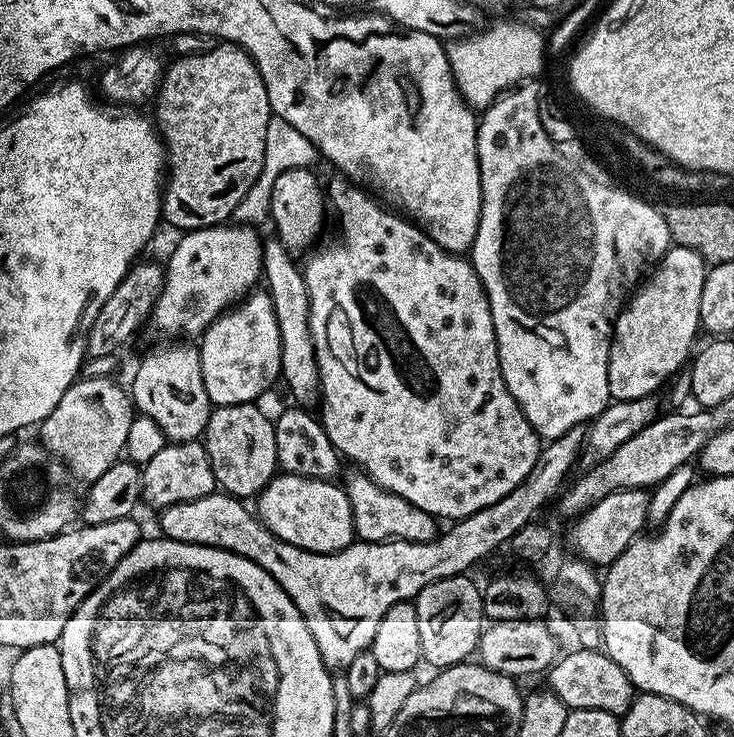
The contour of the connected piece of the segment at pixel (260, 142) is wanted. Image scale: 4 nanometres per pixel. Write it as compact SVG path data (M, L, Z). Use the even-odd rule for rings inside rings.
M220 42L215 46L217 48L208 48L205 52L196 50L191 54L181 55L176 58L180 60L174 61L173 64L171 61L165 67L164 76L160 79L160 91L156 93L154 101L154 107L156 107L154 123L157 132L160 133L160 139L164 141L166 153L166 183L162 188L162 220L165 225L173 224L174 227L180 228L179 230L214 228L218 224L225 223L231 217L234 206L238 206L238 202L242 202L242 198L246 198L250 186L254 186L254 182L262 170L262 154L266 150L266 126L273 118L270 98L266 86L262 82L262 74L258 74L258 66L252 61L247 50L227 42Z

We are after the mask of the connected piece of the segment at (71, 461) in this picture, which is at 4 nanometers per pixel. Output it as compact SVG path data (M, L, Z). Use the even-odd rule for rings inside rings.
M84 374L62 394L58 406L38 425L38 440L49 457L64 465L73 481L81 480L81 485L87 486L102 478L125 455L126 434L130 434L133 415L134 405L125 385L123 388L115 384L108 376Z

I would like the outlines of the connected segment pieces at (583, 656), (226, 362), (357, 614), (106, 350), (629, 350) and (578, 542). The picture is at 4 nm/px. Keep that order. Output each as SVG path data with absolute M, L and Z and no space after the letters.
M577 647L559 657L548 669L547 687L568 709L585 708L586 710L606 710L610 714L623 717L624 712L632 704L634 689L630 678L626 678L626 670L618 666L603 650L588 650Z
M253 291L229 308L223 316L219 316L199 337L198 347L202 362L202 382L206 382L206 394L212 399L213 405L251 404L259 401L259 396L281 375L278 318L267 291Z
M583 427L571 428L562 438L547 441L541 447L538 458L534 462L534 470L526 474L526 478L506 498L498 498L494 506L486 506L474 514L470 514L464 520L455 521L451 525L449 532L441 531L437 539L430 542L410 542L409 540L381 540L378 544L367 542L353 542L337 552L311 552L302 550L293 544L282 542L271 532L266 525L261 522L260 517L244 509L245 501L235 496L229 496L223 491L217 490L209 494L206 498L198 498L190 502L178 502L174 506L163 509L159 513L160 528L165 537L169 540L186 542L187 544L205 544L211 548L221 548L227 552L233 552L239 556L250 558L298 606L306 626L310 626L310 634L314 634L314 642L318 642L318 654L322 654L322 662L329 670L347 670L350 662L358 658L358 654L369 651L374 642L374 634L378 630L378 622L394 606L403 600L415 601L416 595L426 586L430 586L434 581L451 576L463 576L479 562L483 556L491 554L495 548L507 545L518 530L534 520L536 511L561 491L565 483L564 475L575 466L576 460L581 459L584 438L586 432Z
M139 261L128 269L127 276L119 283L118 289L110 294L106 305L98 312L94 325L87 336L86 354L89 359L104 358L122 347L139 328L140 324L151 317L157 296L164 285L165 267L154 262Z
M673 245L629 297L615 322L607 362L607 381L613 401L636 401L638 398L651 396L658 392L657 389L664 380L669 381L685 367L691 357L696 334L700 332L702 287L707 269L707 261L697 251Z
M623 488L606 494L606 498L592 504L575 517L573 524L576 525L568 536L572 552L597 569L607 569L609 564L616 561L618 554L622 554L622 550L626 550L626 546L633 544L645 531L648 524L648 497L645 489Z

